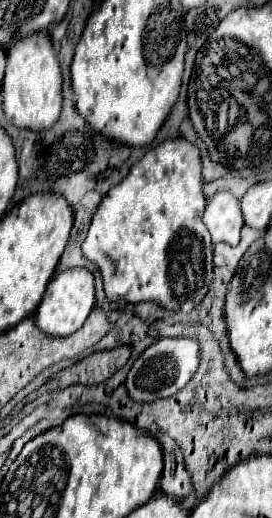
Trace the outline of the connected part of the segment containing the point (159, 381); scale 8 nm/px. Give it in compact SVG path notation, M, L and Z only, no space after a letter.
M160 338L150 348L146 348L138 360L132 364L128 378L126 378L126 390L132 400L136 402L152 402L160 398L168 398L182 390L194 372L198 370L200 354L198 354L198 342L192 338Z

